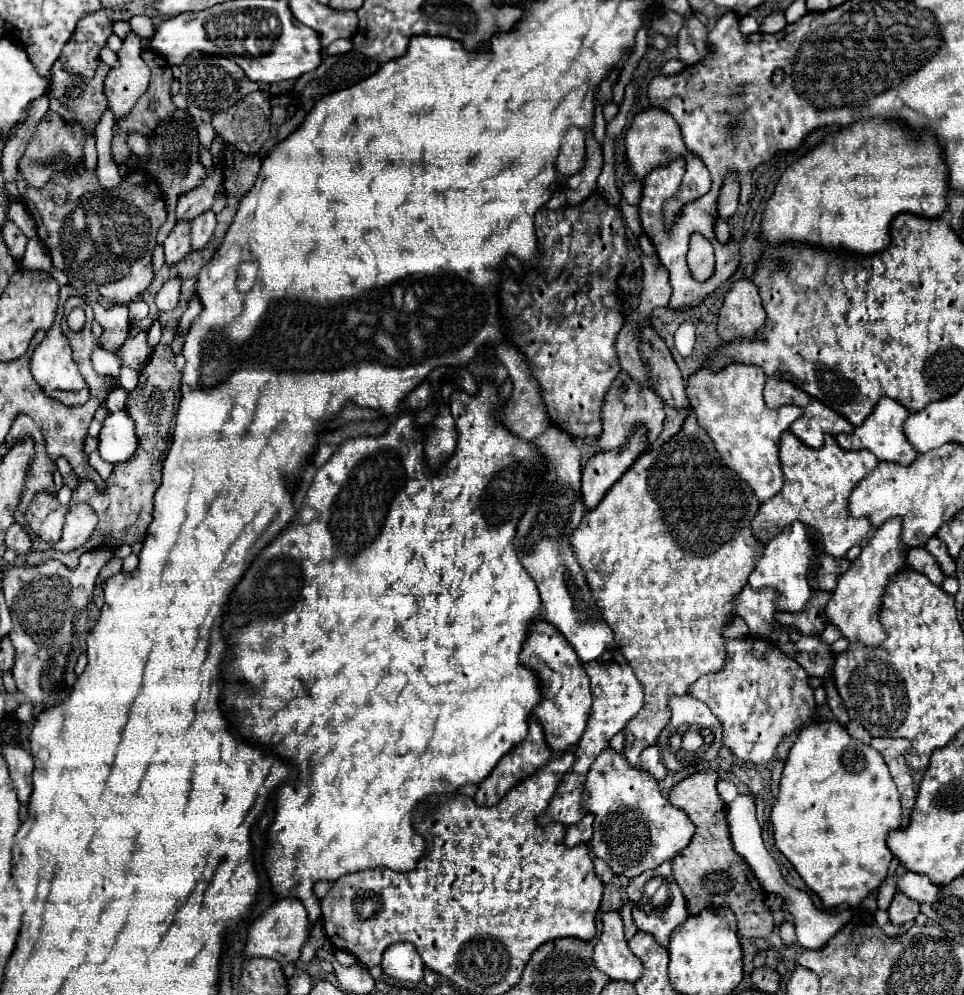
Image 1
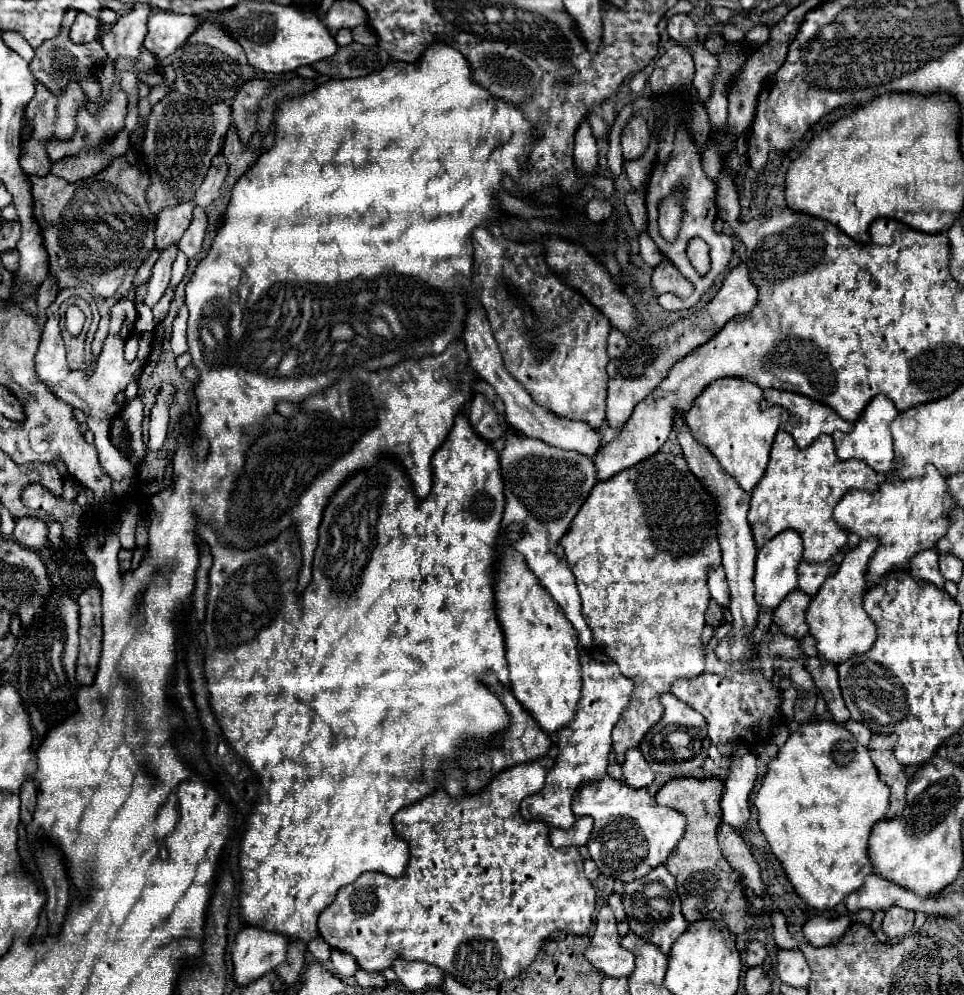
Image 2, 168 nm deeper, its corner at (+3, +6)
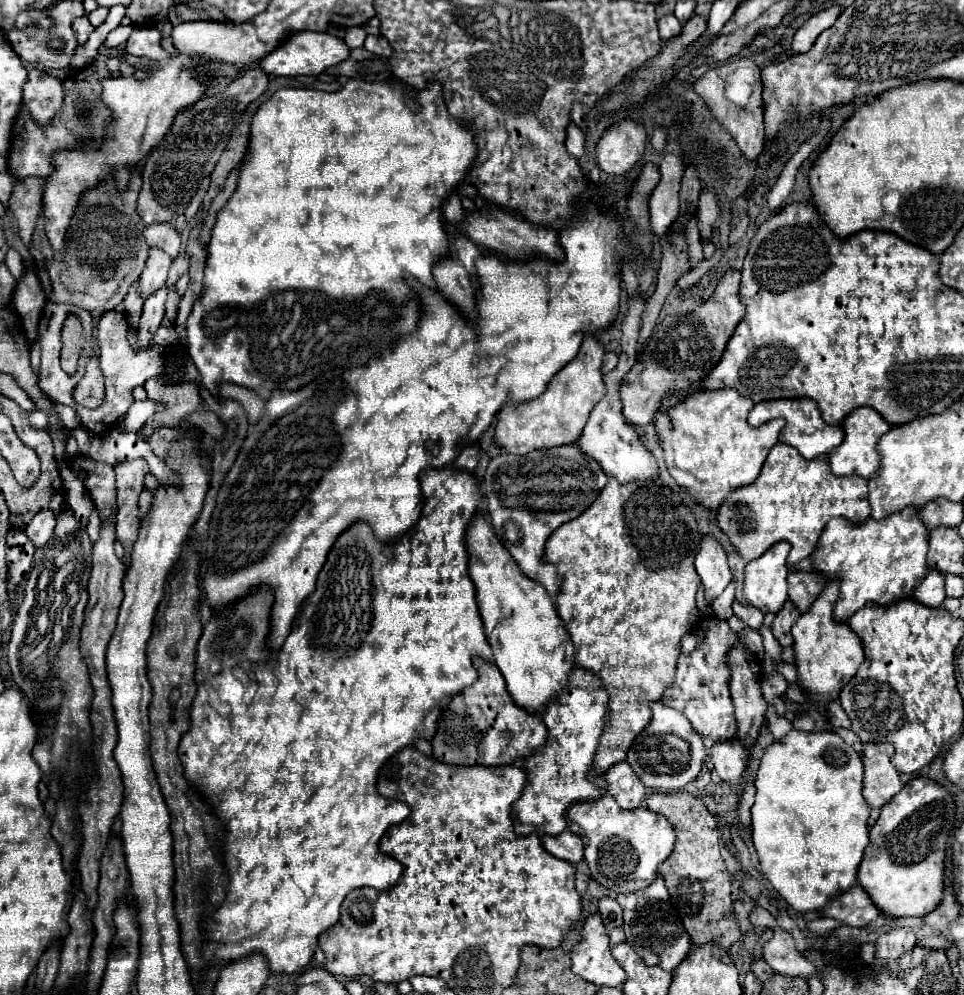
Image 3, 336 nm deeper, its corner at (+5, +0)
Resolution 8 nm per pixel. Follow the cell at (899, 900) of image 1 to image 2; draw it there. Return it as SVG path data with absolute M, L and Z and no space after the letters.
M892 906L886 910L884 922L882 922L882 932L892 942L896 942L896 940L902 940L904 936L908 936L912 932L912 926L914 926L914 912Z

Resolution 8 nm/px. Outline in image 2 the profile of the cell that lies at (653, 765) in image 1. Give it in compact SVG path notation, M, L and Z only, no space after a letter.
M638 748L626 752L626 760L622 764L622 778L626 784L634 788L648 788L654 782L654 772L648 768L648 762L640 754Z

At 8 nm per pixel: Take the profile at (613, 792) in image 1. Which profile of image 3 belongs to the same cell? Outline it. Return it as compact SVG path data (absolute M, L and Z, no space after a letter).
M610 794L594 802L576 802L566 816L568 828L584 840L584 860L590 868L590 876L616 894L642 890L654 882L658 866L674 850L676 830L662 814L648 808L624 810Z

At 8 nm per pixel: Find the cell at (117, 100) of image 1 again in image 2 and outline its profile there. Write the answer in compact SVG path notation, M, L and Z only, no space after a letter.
M134 4L126 16L120 16L108 34L100 38L104 50L112 60L118 56L138 58L140 46L146 38L146 18L150 14L150 4Z

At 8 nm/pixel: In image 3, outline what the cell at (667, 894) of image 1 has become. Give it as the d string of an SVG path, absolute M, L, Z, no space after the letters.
M658 874L656 880L644 890L618 894L618 904L624 910L624 932L626 942L634 948L634 952L650 966L660 966L666 972L672 972L690 950L690 936L682 924L682 918L670 904L670 894L664 878Z

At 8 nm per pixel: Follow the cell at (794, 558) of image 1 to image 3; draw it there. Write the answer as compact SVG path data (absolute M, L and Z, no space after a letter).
M778 542L766 554L746 564L744 596L750 606L762 612L778 612L788 600L786 588L786 558L790 552L788 542Z

